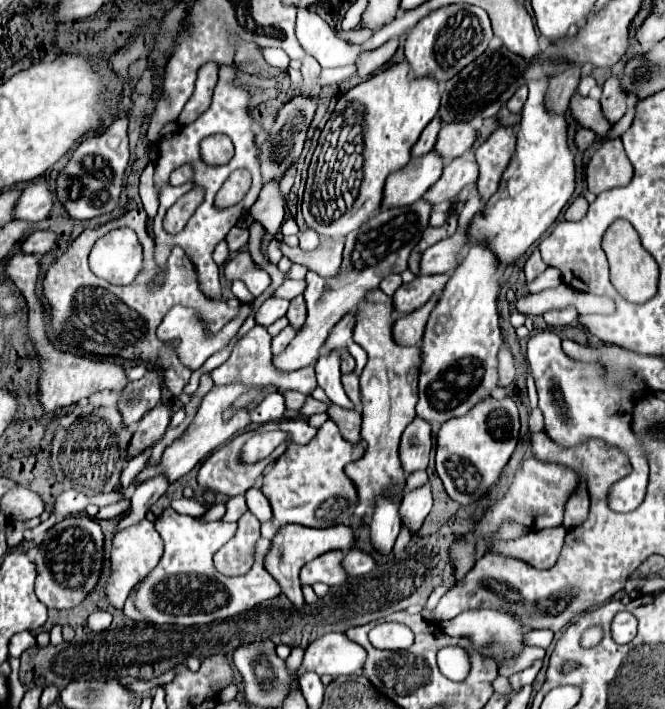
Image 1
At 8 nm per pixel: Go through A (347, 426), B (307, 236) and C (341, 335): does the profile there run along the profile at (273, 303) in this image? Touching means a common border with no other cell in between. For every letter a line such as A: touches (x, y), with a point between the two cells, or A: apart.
A: apart
B: apart
C: apart

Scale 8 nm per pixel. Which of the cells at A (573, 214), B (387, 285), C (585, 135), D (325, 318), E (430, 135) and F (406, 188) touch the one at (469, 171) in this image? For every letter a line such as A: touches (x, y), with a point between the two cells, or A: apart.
A: apart
B: apart
C: apart
D: touches (428, 201)
E: apart
F: touches (437, 180)

